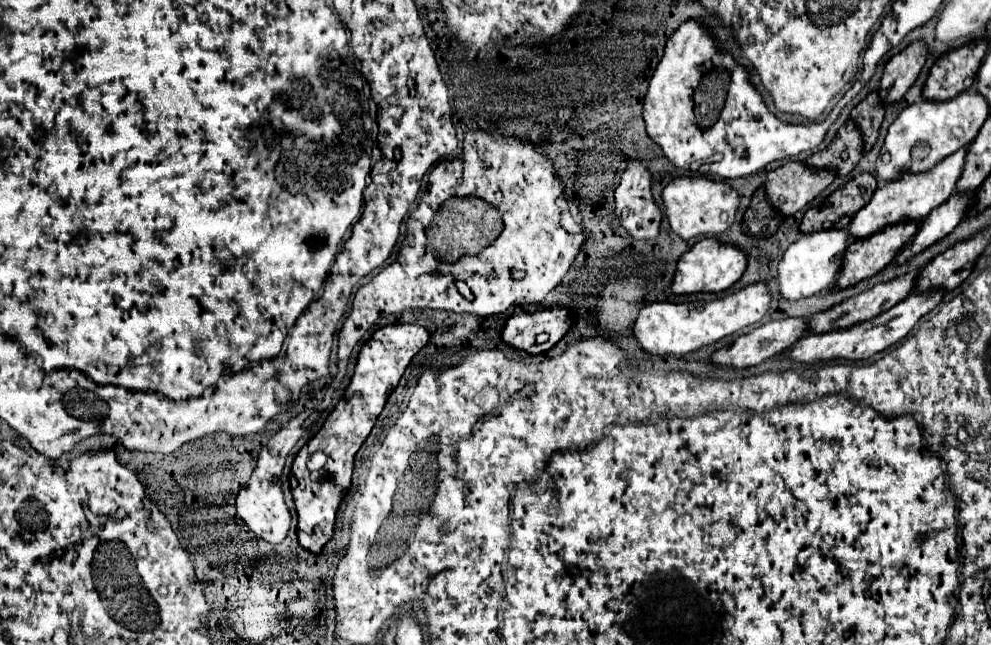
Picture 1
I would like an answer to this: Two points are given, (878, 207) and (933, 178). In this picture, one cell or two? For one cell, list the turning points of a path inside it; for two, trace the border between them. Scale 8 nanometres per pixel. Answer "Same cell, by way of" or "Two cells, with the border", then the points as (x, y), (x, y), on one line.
Same cell, by way of (882, 207)

